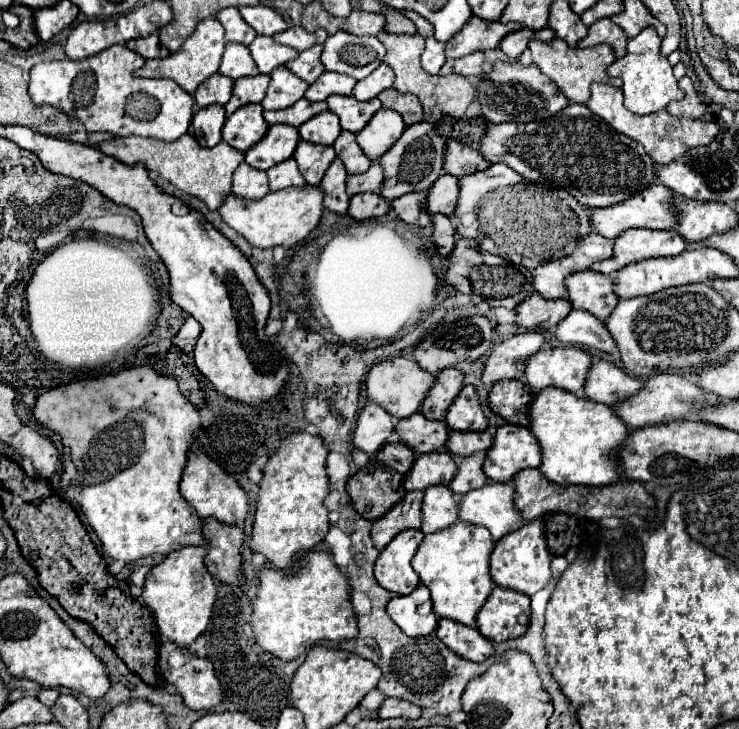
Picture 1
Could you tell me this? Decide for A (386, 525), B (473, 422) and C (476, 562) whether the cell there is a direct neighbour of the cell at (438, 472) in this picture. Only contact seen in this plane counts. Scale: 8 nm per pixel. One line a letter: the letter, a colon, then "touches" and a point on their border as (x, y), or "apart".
A: touches (415, 489)
B: apart
C: apart

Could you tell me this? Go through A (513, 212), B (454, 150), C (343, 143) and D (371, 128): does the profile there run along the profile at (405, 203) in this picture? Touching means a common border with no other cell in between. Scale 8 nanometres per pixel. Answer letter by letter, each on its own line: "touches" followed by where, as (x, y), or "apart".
A: apart
B: apart
C: apart
D: apart

